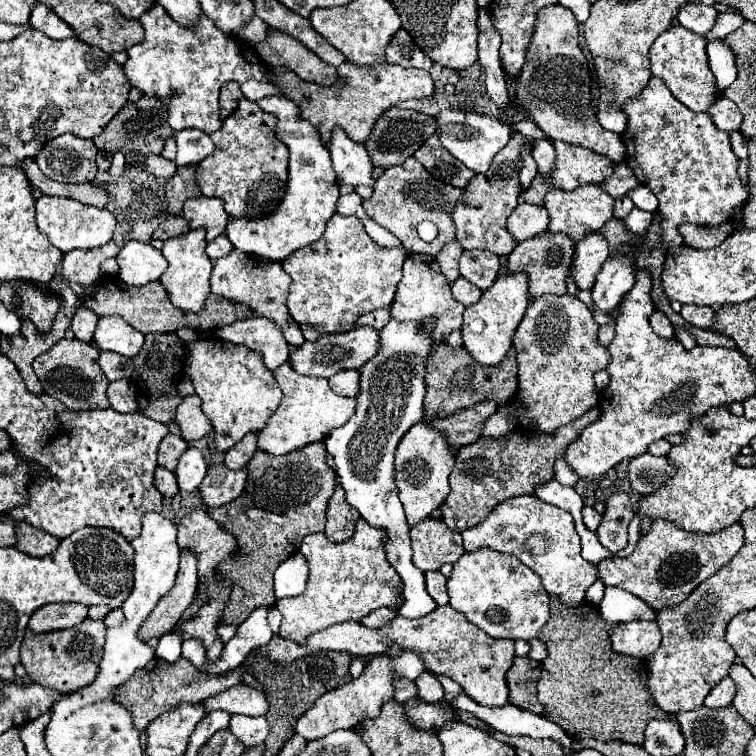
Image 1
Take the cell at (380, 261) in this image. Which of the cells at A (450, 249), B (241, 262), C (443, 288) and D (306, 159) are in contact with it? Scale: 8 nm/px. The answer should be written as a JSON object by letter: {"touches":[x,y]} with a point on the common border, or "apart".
{"A":"apart","B":{"touches":[288,295]},"C":{"touches":[399,280]},"D":{"touches":[314,241]}}

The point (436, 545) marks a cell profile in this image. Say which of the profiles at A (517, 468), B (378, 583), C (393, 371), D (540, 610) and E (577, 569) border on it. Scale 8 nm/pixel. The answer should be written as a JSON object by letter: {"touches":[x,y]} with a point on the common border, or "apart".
{"A":{"touches":[449,527]},"B":"apart","C":{"touches":[412,552]},"D":{"touches":[459,557]},"E":{"touches":[462,542]}}

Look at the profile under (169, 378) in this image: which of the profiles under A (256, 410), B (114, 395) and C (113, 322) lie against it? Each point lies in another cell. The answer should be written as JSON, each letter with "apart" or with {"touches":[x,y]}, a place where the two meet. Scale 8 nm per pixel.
{"A":{"touches":[186,361]},"B":{"touches":[134,386]},"C":{"touches":[141,347]}}

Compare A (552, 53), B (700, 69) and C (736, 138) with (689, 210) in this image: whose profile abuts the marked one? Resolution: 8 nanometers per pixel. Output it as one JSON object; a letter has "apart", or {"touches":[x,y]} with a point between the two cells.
{"A":{"touches":[625,147]},"B":{"touches":[675,98]},"C":{"touches":[731,147]}}

